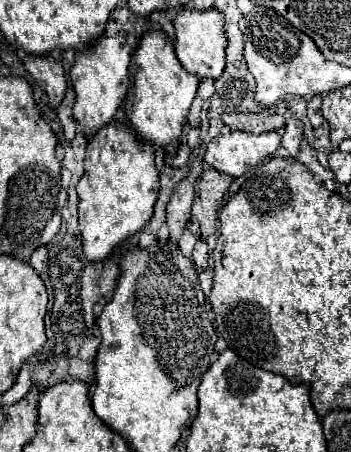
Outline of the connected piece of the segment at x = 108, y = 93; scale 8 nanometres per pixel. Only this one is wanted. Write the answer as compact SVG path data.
M122 32L112 38L102 36L92 50L76 54L76 64L70 70L72 86L76 92L74 118L86 130L96 132L102 126L106 126L108 122L112 122L112 118L114 118L118 106L122 104L122 100L128 92L128 86L130 86L128 64L130 64L130 46Z

